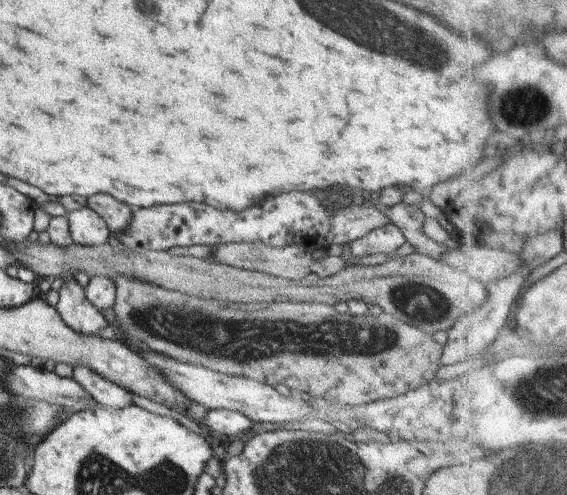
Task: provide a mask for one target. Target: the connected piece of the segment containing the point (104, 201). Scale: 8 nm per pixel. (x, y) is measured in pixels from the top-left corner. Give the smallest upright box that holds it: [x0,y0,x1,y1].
[86,194,132,235]

